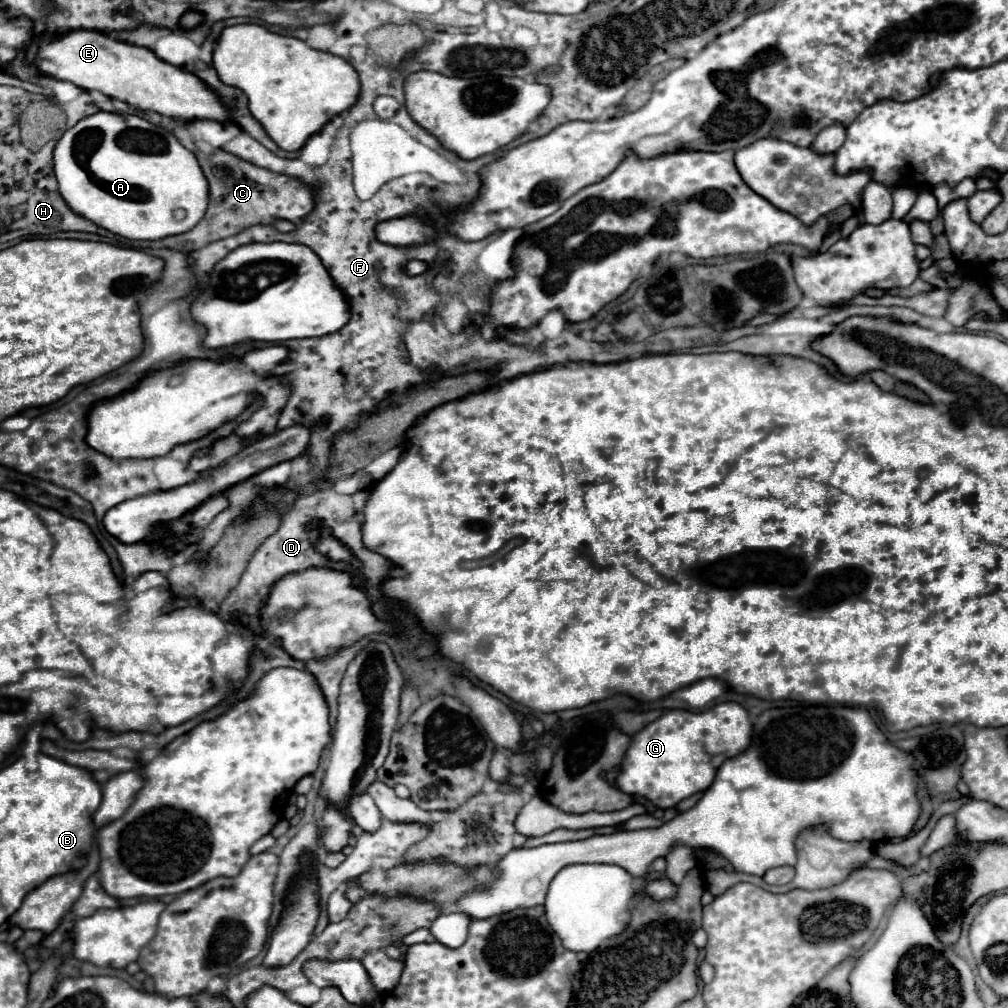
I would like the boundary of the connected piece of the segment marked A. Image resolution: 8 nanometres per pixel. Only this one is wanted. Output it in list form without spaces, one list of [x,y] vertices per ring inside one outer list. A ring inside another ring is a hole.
[[[97,112],[83,118],[61,136],[53,150],[53,162],[59,192],[67,206],[93,224],[129,240],[161,240],[183,234],[185,230],[191,230],[207,210],[209,188],[197,158],[169,130],[135,114],[123,116],[113,112]],[[179,208],[187,212],[183,220],[173,218]]]

